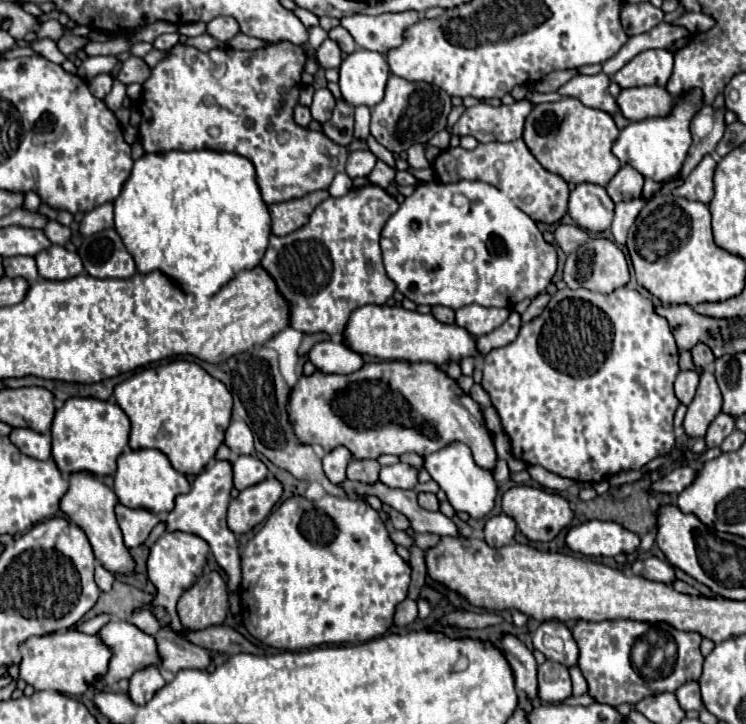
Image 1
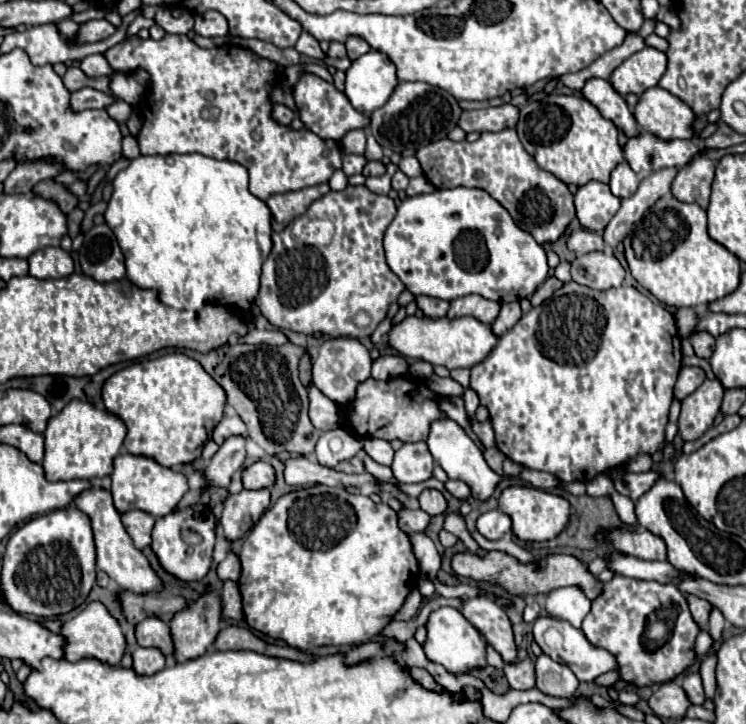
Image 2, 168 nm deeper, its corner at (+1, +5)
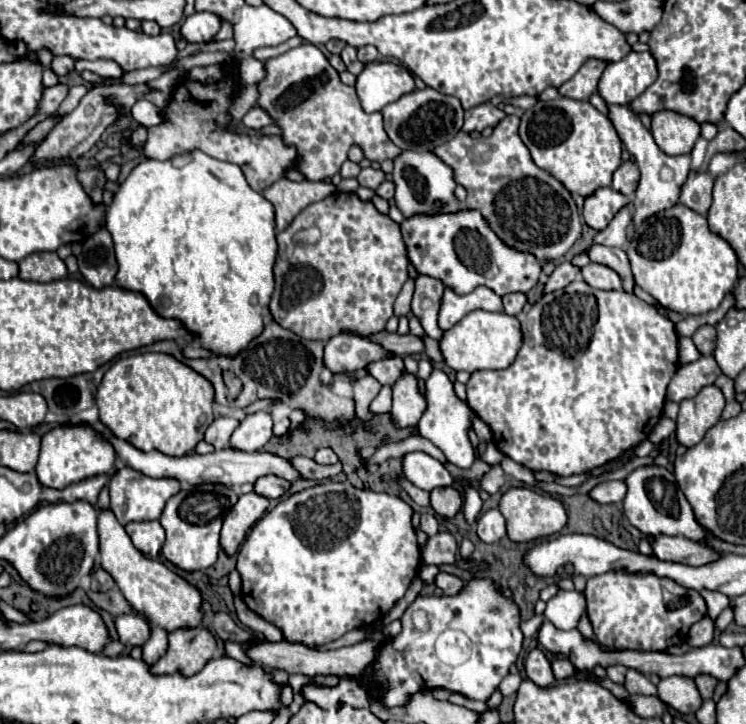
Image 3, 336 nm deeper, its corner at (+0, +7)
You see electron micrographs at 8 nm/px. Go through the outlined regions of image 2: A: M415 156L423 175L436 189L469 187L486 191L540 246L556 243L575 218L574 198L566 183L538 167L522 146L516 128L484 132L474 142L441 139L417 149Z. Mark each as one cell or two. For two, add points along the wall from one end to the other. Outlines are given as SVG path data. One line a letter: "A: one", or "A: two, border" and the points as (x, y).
A: one

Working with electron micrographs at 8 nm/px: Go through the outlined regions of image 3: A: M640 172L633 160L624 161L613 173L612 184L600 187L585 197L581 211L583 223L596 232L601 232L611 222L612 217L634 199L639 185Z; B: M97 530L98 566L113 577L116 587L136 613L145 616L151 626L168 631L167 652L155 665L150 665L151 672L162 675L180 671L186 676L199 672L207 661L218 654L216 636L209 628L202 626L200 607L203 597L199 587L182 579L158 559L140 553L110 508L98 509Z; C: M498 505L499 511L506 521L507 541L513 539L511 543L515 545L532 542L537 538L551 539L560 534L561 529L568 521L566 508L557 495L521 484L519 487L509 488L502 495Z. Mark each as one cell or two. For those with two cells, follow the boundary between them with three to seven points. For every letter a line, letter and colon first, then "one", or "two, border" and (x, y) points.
A: two, border (609, 186), (620, 192), (631, 200)
B: two, border (201, 626), (181, 626), (168, 632)
C: one

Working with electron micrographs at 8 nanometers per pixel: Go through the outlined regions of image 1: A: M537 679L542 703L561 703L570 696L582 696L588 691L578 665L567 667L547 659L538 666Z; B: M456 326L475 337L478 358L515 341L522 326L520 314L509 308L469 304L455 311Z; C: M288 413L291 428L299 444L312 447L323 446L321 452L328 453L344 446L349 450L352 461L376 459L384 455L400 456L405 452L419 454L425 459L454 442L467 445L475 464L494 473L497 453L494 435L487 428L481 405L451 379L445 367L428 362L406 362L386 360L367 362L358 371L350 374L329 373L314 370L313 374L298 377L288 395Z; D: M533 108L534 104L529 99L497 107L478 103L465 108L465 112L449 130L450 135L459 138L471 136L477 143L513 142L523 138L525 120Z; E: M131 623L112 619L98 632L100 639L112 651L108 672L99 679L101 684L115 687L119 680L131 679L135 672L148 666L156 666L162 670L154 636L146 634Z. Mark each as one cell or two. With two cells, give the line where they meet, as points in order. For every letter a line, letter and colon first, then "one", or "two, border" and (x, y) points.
A: two, border (568, 667), (567, 671), (571, 680), (572, 695)
B: two, border (512, 310), (497, 327), (475, 337)
C: one
D: one
E: one

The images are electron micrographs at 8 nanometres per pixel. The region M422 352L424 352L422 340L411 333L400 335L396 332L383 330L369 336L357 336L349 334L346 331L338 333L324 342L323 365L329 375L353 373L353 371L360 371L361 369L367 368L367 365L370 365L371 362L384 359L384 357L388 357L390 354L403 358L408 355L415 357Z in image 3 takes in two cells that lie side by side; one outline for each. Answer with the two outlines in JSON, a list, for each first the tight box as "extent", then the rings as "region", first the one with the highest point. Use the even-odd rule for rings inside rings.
[{"extent":[364,330,424,358],"region":[[[383,330],[369,336],[364,336],[377,345],[381,345],[383,349],[387,350],[388,354],[398,355],[403,358],[404,356],[416,356],[424,352],[424,345],[419,337],[415,337],[411,333],[400,335],[396,332]]]},{"extent":[323,332,388,375],"region":[[[341,332],[324,342],[323,365],[329,375],[353,373],[388,357],[387,350],[364,336]]]}]

